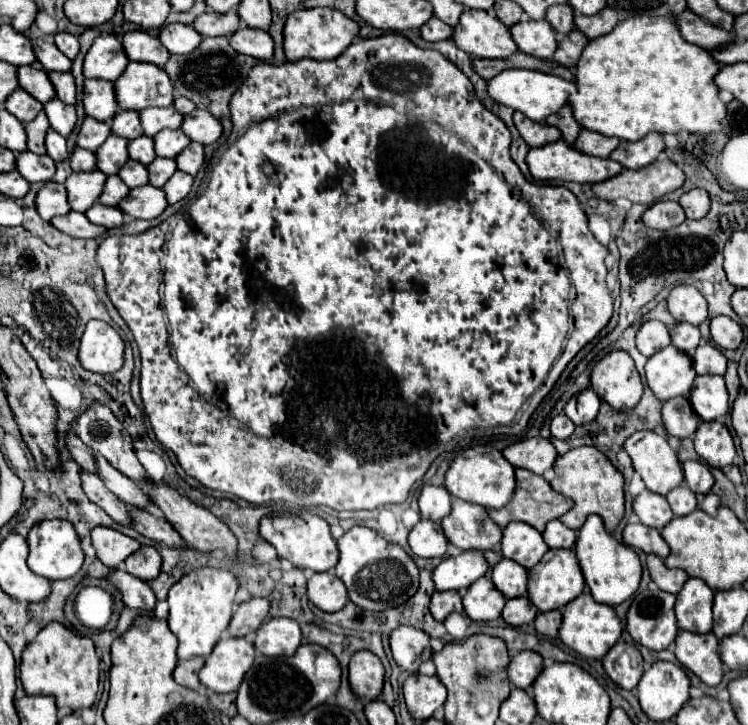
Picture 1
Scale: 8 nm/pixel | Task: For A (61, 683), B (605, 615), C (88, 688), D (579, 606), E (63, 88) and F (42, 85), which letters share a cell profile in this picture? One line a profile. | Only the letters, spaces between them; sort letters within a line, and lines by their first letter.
A C
B D
E
F

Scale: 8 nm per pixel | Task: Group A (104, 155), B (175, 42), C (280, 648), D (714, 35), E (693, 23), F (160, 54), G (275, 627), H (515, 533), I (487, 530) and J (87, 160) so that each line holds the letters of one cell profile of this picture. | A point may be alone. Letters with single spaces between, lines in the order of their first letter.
A
B
C G
D E
F
H
I
J

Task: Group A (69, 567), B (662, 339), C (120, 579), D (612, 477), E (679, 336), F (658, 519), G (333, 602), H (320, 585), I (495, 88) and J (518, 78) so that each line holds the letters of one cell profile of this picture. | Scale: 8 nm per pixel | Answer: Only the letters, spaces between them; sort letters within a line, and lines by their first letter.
A
B
C
D
E
F
G H
I J

